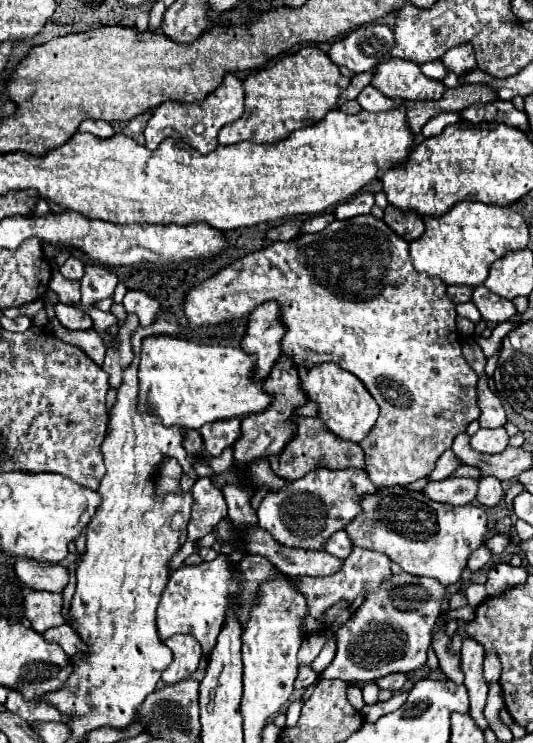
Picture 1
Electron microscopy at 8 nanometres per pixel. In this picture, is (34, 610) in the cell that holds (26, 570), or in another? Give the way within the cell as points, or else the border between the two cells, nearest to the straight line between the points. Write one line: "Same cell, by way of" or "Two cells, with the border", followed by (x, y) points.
Two cells, with the border (24, 588), (38, 591), (51, 591), (58, 593), (62, 592)

